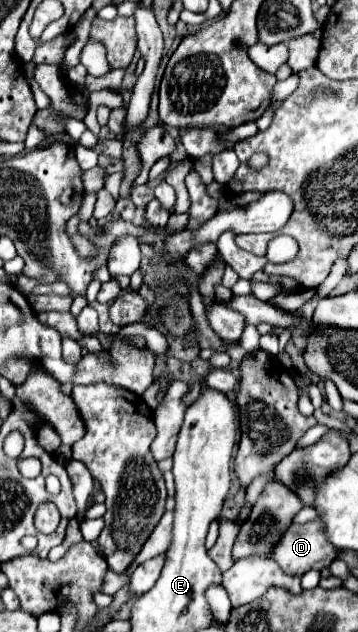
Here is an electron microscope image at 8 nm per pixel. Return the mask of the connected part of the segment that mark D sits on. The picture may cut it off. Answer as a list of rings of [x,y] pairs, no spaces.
[[[312,521],[306,525],[292,523],[270,553],[286,575],[304,575],[310,569],[324,569],[336,559],[336,549],[326,543],[322,523]]]

